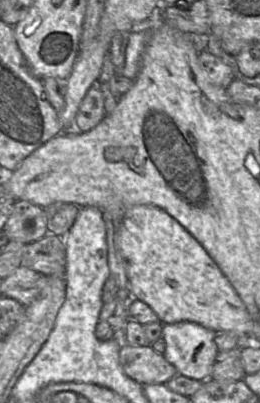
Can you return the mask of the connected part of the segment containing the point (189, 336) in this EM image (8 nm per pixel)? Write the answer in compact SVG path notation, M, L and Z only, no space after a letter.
M192 322L165 324L162 336L166 348L163 357L175 367L178 375L206 381L212 375L218 354L215 332Z

